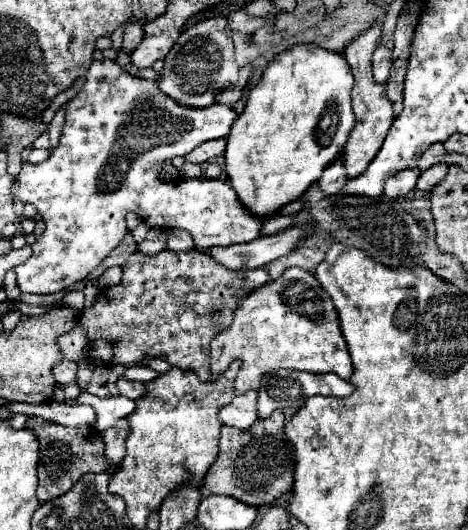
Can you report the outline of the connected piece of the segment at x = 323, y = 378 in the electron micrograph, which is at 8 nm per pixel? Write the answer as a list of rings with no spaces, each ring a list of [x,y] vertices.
[[[279,369],[277,373],[265,375],[257,389],[257,409],[259,417],[269,417],[273,411],[281,411],[287,419],[295,415],[295,411],[303,405],[303,401],[311,395],[331,395],[331,397],[349,397],[355,391],[345,379],[337,377],[335,373],[309,373],[309,371],[287,371]]]

